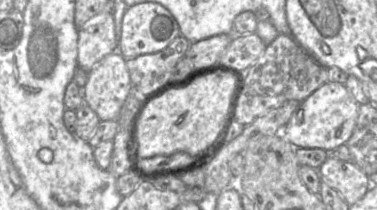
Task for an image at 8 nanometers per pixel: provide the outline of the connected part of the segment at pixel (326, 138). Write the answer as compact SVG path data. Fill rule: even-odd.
M326 82L300 102L287 124L281 126L275 135L288 141L294 148L333 150L345 144L352 136L359 106L343 83Z

